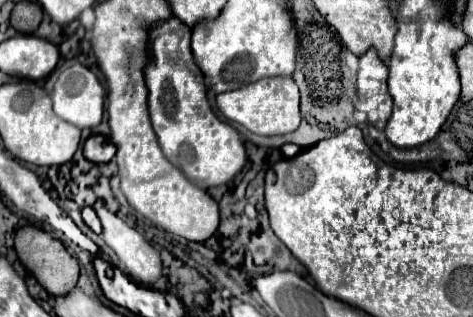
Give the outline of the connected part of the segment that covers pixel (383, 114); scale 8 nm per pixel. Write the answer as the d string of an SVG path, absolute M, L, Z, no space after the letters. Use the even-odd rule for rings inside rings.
M367 49L359 57L355 107L367 113L369 123L379 131L385 129L391 117L393 101L387 91L387 65L379 59L375 49Z

